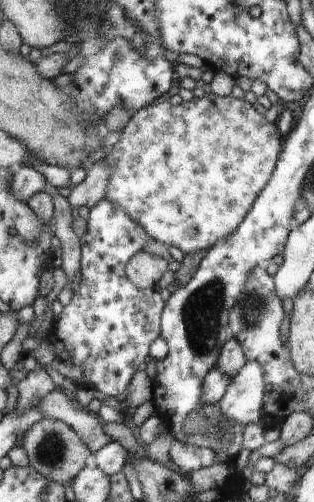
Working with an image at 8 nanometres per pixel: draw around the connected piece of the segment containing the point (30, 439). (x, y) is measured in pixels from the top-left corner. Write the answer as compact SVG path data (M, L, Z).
M43 417L43 420L39 420L39 422L35 422L25 432L25 436L19 444L27 452L28 464L37 474L41 474L43 478L64 486L71 483L79 474L79 471L85 467L85 460L92 453L87 444L77 436L75 430L68 424L55 419L47 419L46 417Z

